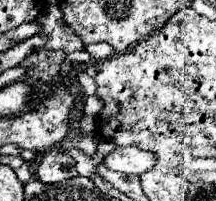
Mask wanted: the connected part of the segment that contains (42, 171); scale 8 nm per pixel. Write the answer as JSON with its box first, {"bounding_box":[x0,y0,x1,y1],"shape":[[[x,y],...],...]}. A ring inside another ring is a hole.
{"bounding_box":[36,148,78,184],"shape":[[[52,148],[42,154],[42,160],[36,168],[36,178],[44,184],[56,184],[76,174],[78,172],[74,168],[74,158],[70,154],[64,154],[60,148]]]}

